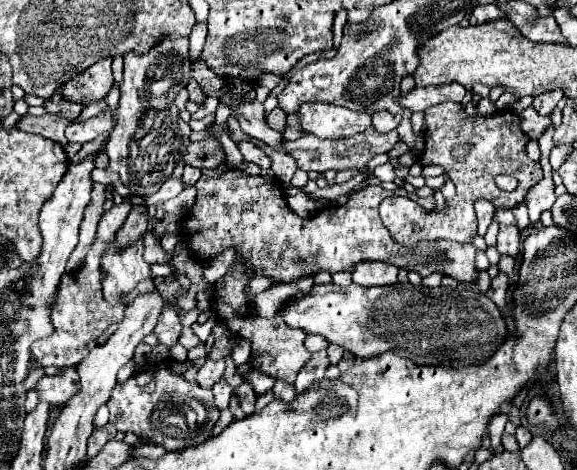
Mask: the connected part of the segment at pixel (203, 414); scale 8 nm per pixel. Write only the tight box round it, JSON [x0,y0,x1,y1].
[107,363,219,450]

